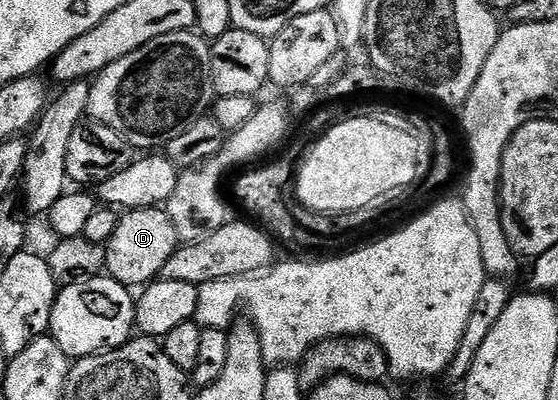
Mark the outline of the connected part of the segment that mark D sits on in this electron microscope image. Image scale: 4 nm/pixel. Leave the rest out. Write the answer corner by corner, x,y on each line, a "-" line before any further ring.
166,208
128,209
120,216
117,231
113,231
105,246
106,276
128,287
146,287
162,274
165,263
169,263
180,244
173,219
169,219

